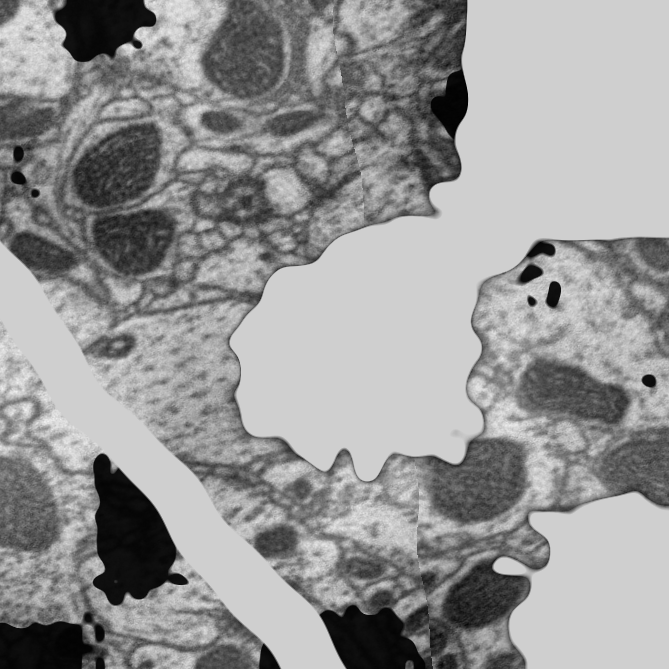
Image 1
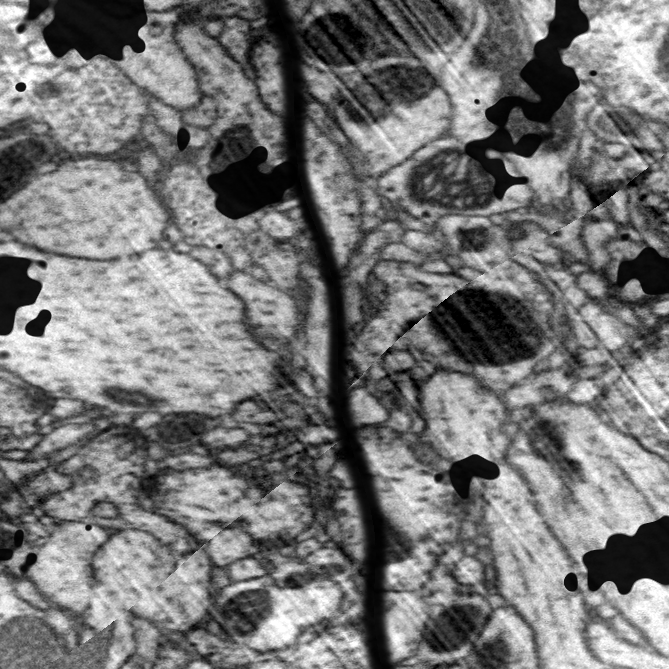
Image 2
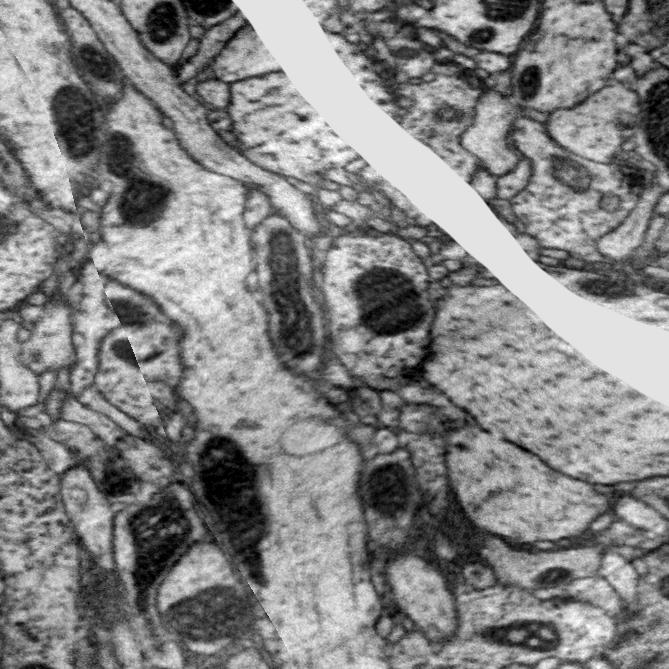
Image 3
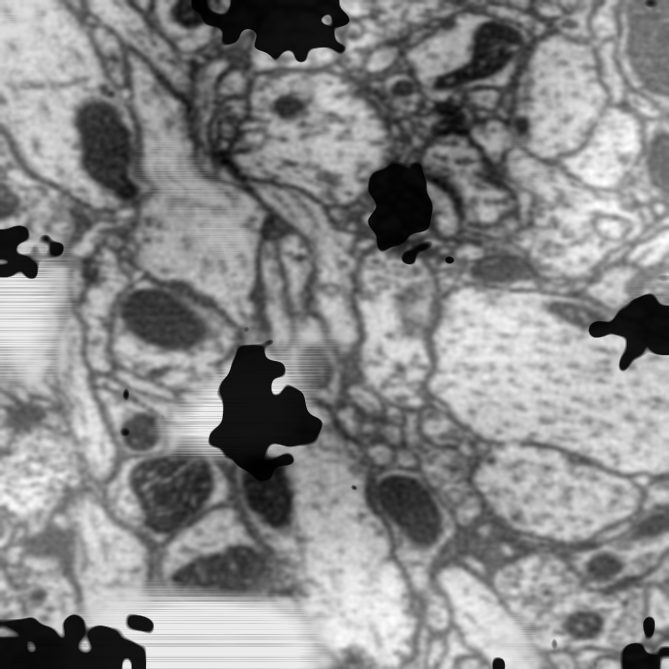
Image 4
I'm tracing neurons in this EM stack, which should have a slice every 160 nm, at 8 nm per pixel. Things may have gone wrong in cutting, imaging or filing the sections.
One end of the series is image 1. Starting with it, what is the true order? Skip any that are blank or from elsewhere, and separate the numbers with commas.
1, 2, 4, 3

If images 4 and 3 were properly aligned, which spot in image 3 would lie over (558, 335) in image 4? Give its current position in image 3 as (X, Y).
(536, 331)

